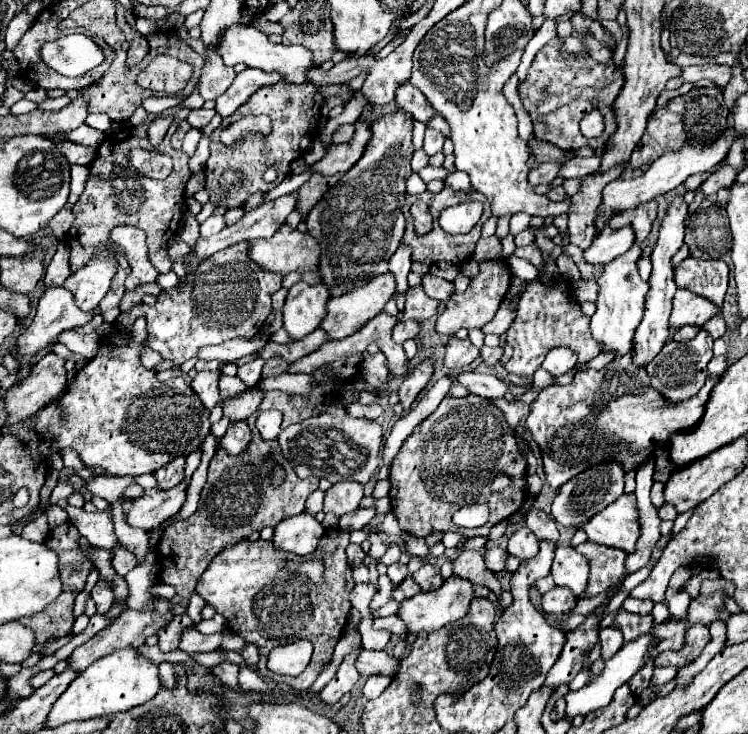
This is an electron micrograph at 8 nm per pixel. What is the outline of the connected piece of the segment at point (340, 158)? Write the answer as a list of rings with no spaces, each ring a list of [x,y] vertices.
[[[358,119],[354,123],[354,127],[356,127],[356,131],[354,131],[352,141],[342,143],[342,145],[332,145],[325,157],[313,164],[312,167],[304,167],[304,161],[296,159],[296,163],[292,163],[292,173],[309,171],[330,176],[350,171],[350,167],[360,159],[360,155],[364,155],[364,147],[368,145],[368,139],[372,139],[370,123],[366,119]]]

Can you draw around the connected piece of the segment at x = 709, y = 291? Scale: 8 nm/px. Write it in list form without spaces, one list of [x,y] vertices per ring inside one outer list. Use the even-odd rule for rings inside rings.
[[[688,257],[676,267],[674,281],[680,289],[702,295],[720,307],[728,287],[728,265],[724,261]]]

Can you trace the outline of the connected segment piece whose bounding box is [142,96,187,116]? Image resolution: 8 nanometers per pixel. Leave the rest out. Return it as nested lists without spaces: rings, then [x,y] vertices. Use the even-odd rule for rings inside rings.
[[[152,96],[142,102],[142,107],[149,114],[158,116],[161,115],[168,108],[177,106],[182,100],[186,98],[187,96],[183,97]]]

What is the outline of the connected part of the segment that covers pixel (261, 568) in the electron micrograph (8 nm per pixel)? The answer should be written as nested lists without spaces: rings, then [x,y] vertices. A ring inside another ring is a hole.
[[[340,527],[326,529],[320,539],[318,551],[308,557],[324,559],[324,587],[316,587],[306,575],[292,575],[284,567],[284,561],[300,561],[302,557],[282,553],[274,549],[272,541],[262,539],[256,543],[244,541],[236,547],[220,551],[200,577],[196,591],[204,597],[204,601],[212,605],[216,613],[224,615],[230,629],[238,629],[236,633],[244,641],[254,643],[260,649],[258,671],[262,677],[268,677],[272,681],[284,681],[292,685],[294,691],[306,691],[316,681],[322,667],[330,661],[334,647],[348,623],[348,613],[352,609],[348,595],[354,587],[354,579],[352,567],[348,565],[344,553],[350,543],[348,539],[348,531],[342,531]],[[298,639],[308,639],[314,645],[308,669],[304,669],[304,673],[298,677],[280,677],[270,673],[266,669],[268,653],[278,645],[286,645]]]

